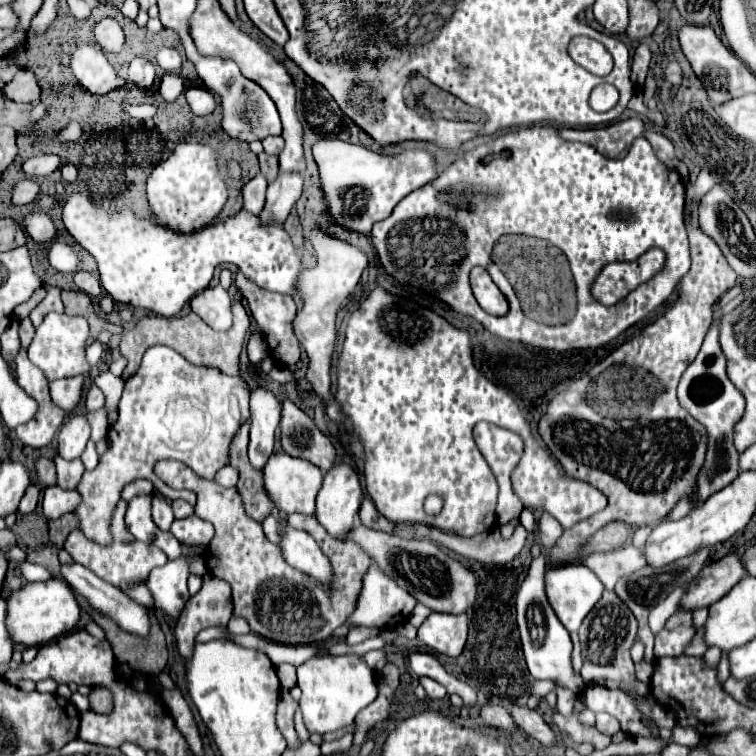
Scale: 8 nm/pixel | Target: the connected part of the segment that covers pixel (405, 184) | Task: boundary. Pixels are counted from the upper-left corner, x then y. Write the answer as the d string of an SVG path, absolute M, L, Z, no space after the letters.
M322 139L312 145L312 157L318 165L320 191L324 195L330 219L338 227L362 235L368 235L376 221L386 219L400 199L404 199L408 193L416 191L418 187L426 185L436 177L434 159L420 149L402 151L396 157L386 157L372 153L360 145L344 143L340 139Z

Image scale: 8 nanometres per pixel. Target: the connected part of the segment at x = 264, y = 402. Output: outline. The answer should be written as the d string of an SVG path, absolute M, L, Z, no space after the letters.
M264 387L250 393L250 463L262 469L274 449L274 433L280 423L280 403L276 395Z

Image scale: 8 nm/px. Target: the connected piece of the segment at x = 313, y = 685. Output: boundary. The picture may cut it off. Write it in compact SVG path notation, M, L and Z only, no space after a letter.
M340 655L340 657L312 657L298 669L298 687L302 689L300 711L304 725L310 733L332 733L336 729L348 727L354 723L354 717L360 709L368 707L376 695L376 675L358 655Z

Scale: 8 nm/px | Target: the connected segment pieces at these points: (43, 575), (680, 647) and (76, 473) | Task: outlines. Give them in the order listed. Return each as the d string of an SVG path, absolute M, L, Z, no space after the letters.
M20 563L20 575L24 581L48 581L52 577L50 571L34 563Z
M676 611L666 621L666 627L656 635L654 655L656 657L680 657L684 653L684 647L690 643L692 635L694 635L692 613Z
M60 455L54 457L56 461L56 473L58 473L58 485L62 489L74 489L84 473L84 465L80 459L76 461L64 461Z

